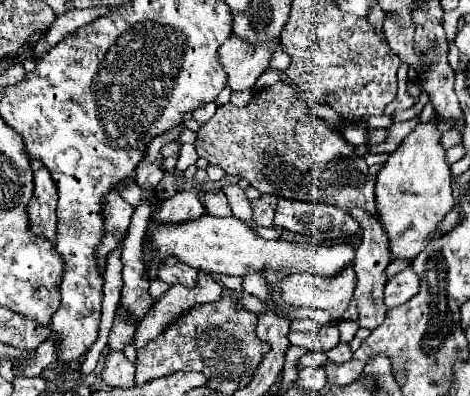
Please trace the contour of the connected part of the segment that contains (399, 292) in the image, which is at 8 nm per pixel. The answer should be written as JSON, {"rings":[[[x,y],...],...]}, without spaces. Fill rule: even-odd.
{"rings":[[[406,268],[404,272],[392,276],[384,290],[384,302],[388,308],[400,306],[408,302],[412,296],[418,294],[418,274],[412,268]]]}

